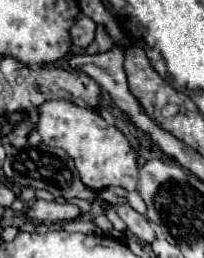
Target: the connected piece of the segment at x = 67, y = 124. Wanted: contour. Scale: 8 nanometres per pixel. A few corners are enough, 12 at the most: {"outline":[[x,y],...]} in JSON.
{"outline":[[39,107],[45,145],[65,149],[95,191],[135,191],[137,157],[99,113]]}

